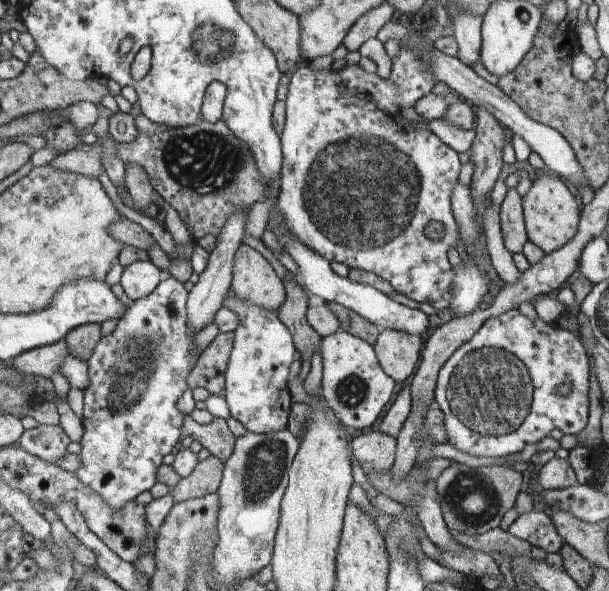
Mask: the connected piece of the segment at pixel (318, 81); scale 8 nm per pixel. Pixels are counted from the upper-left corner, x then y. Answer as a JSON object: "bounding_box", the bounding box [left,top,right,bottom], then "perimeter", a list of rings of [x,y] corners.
{"bounding_box":[276,33,460,310],"perimeter":[[[420,33],[420,38],[412,40],[408,46],[400,47],[398,56],[391,61],[392,74],[388,80],[378,76],[378,73],[370,74],[360,68],[358,64],[339,63],[331,70],[312,70],[308,63],[301,63],[290,75],[288,94],[286,94],[286,118],[284,130],[280,138],[283,147],[283,168],[281,170],[280,192],[276,199],[276,208],[282,212],[284,226],[290,230],[290,234],[304,242],[308,248],[318,252],[328,262],[339,262],[345,264],[349,269],[360,269],[366,272],[378,274],[389,282],[397,292],[405,294],[418,302],[428,302],[434,308],[442,310],[451,304],[453,293],[452,282],[455,281],[454,272],[450,270],[448,262],[448,248],[457,246],[458,226],[452,218],[451,197],[452,190],[460,174],[460,160],[458,153],[446,146],[436,134],[428,130],[426,126],[416,126],[412,121],[402,116],[404,107],[415,106],[426,94],[430,93],[436,83],[434,74],[430,72],[430,64],[424,58],[424,48],[432,44],[432,40],[425,34]]]}

